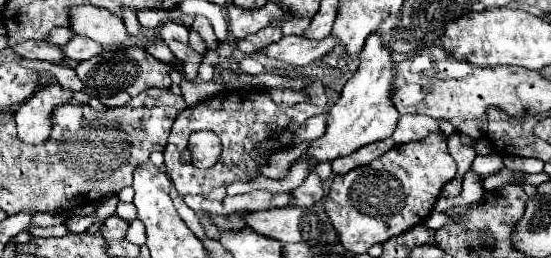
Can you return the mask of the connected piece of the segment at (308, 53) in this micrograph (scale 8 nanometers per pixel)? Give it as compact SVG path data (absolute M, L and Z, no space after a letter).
M283 36L279 42L269 44L267 48L261 50L261 54L287 62L291 66L307 66L321 56L325 56L329 50L333 50L337 40L333 36L321 40L321 42L309 42L303 36Z

